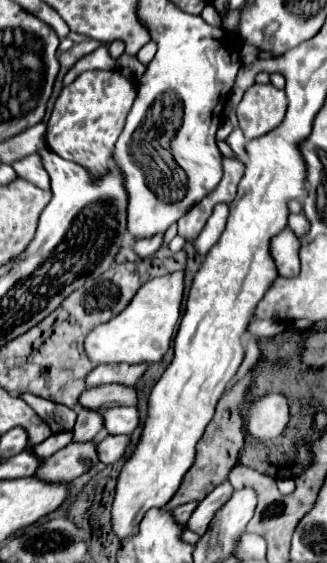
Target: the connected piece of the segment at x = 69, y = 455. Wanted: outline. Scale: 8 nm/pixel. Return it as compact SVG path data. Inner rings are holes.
M94 442L68 444L66 448L44 460L34 476L44 478L52 484L68 484L80 474L88 472L94 464L98 464Z

